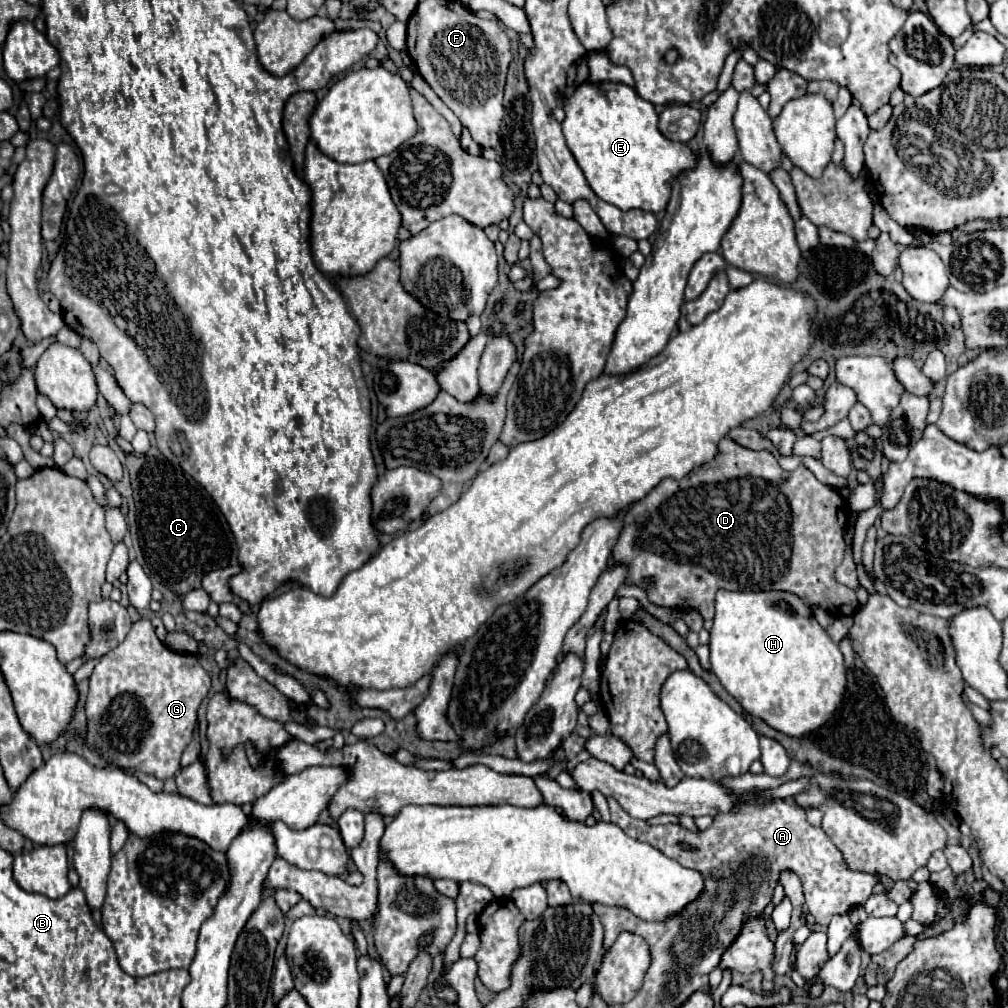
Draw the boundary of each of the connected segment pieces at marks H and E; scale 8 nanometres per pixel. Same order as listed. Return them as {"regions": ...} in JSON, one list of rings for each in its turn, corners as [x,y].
{"regions":[[[[719,589],[715,595],[713,627],[709,631],[709,661],[721,685],[747,713],[791,737],[803,737],[819,729],[839,707],[847,685],[843,653],[837,643],[833,643],[827,631],[815,621],[809,605],[785,591],[747,593]]],[[[585,81],[565,99],[563,111],[565,121],[561,125],[567,147],[585,173],[589,187],[599,199],[621,211],[663,211],[677,175],[697,163],[685,143],[675,143],[659,133],[655,107],[629,85]]]]}

